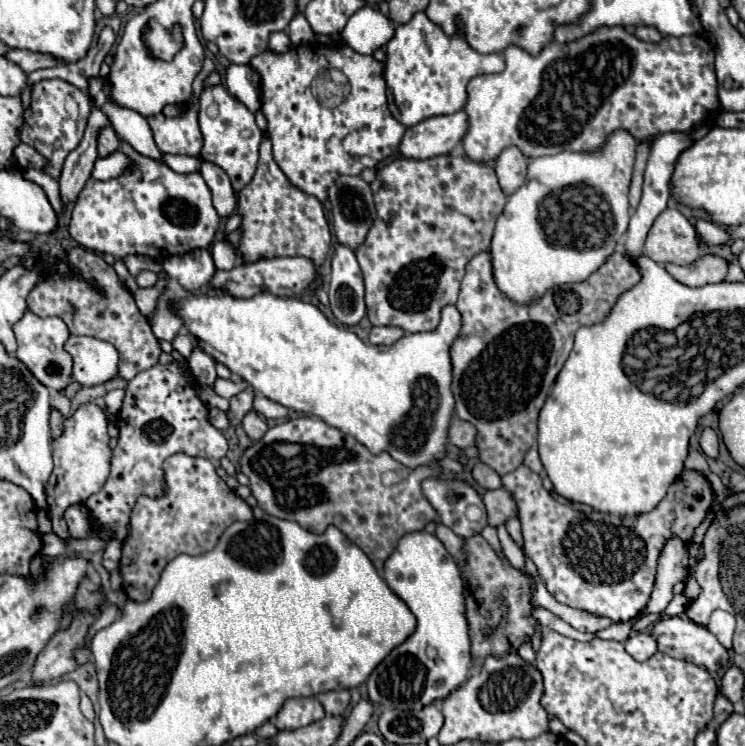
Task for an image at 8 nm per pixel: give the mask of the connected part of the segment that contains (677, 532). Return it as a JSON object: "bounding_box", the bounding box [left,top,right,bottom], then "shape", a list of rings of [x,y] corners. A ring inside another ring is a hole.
{"bounding_box":[502,465,716,621],"shape":[[[526,465],[506,473],[502,485],[516,499],[524,535],[522,549],[536,563],[546,589],[568,607],[604,615],[614,621],[628,621],[642,613],[650,599],[656,563],[666,541],[678,537],[688,543],[716,499],[708,479],[692,469],[682,471],[654,511],[638,517],[616,517],[562,505],[542,487],[542,479]]]}

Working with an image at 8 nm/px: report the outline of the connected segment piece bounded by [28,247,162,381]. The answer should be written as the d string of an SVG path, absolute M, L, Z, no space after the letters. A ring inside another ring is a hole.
M72 247L58 253L52 263L60 259L68 263L68 273L52 269L28 295L28 309L40 317L58 315L68 325L72 335L90 335L112 343L120 353L116 375L120 379L130 381L140 371L156 365L162 349L152 333L150 321L138 311L132 293L120 283L114 267L108 265L102 255L82 247Z

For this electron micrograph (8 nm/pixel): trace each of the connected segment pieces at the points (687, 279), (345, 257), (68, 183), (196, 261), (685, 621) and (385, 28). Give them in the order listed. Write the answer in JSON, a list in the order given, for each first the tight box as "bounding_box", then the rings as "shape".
[{"bounding_box":[666,253,728,287],"shape":[[[704,253],[700,259],[696,259],[692,265],[666,265],[666,271],[680,283],[688,287],[702,287],[708,283],[720,283],[726,277],[728,261],[720,255]]]},{"bounding_box":[328,245,366,327],"shape":[[[336,245],[336,253],[332,257],[328,295],[330,309],[338,323],[352,327],[358,325],[360,319],[366,315],[362,271],[354,251],[344,245]]]},{"bounding_box":[58,109,110,205],"shape":[[[94,109],[90,113],[90,117],[88,117],[86,133],[84,133],[80,145],[72,153],[68,153],[68,157],[64,161],[62,175],[58,177],[60,199],[62,199],[64,205],[76,201],[80,189],[86,185],[86,181],[88,181],[88,177],[92,173],[92,167],[94,167],[94,161],[98,157],[98,151],[96,151],[98,131],[104,125],[110,125],[106,115],[100,109]]]},{"bounding_box":[162,249,216,293],"shape":[[[196,249],[180,257],[168,257],[162,263],[162,269],[168,273],[168,277],[176,279],[188,293],[204,289],[216,273],[208,249]]]},{"bounding_box":[650,615,728,673],"shape":[[[676,615],[676,617],[662,617],[658,623],[654,623],[650,635],[656,639],[658,651],[668,653],[670,657],[684,659],[684,661],[690,661],[694,665],[702,665],[710,673],[714,673],[714,671],[718,671],[722,667],[728,667],[728,651],[720,645],[720,641],[706,627],[696,625],[688,617],[680,617],[680,615]]]},{"bounding_box":[340,5,394,55],"shape":[[[366,5],[348,19],[340,35],[354,51],[372,55],[394,37],[394,23],[378,7]]]}]

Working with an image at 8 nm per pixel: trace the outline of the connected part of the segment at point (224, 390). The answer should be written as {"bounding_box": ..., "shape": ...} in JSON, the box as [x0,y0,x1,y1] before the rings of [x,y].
{"bounding_box":[214,377,248,399],"shape":[[[216,377],[216,381],[214,381],[214,391],[220,397],[226,397],[226,399],[232,399],[240,391],[244,391],[246,387],[248,387],[248,383],[244,379],[222,379],[222,377]]]}

